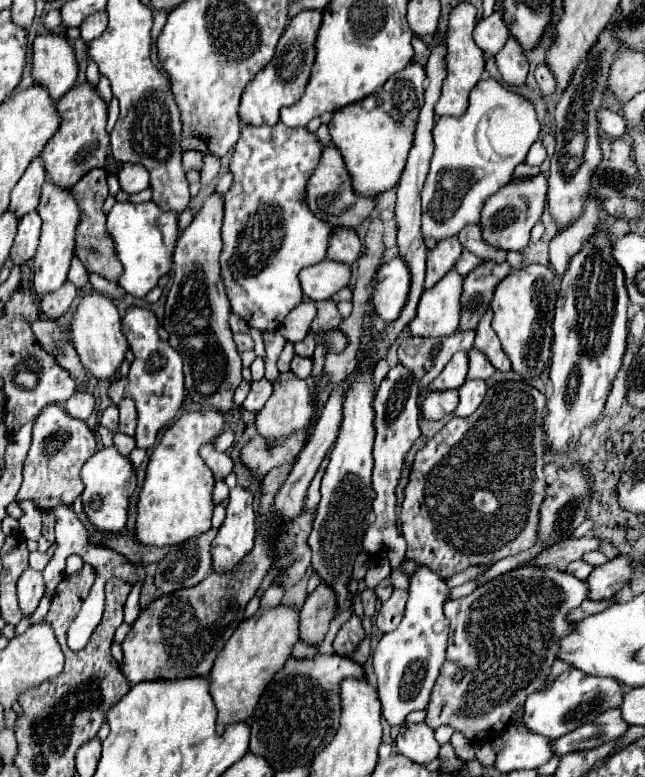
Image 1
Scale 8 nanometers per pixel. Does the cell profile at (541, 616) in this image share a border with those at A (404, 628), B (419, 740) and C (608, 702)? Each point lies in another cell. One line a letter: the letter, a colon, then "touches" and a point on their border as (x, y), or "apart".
A: touches (445, 652)
B: touches (429, 725)
C: touches (536, 692)

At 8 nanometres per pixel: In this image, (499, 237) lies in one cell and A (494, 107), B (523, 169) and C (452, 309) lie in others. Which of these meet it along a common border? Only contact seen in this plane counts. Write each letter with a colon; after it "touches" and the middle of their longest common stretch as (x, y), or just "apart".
A: touches (489, 197)
B: touches (527, 177)
C: apart

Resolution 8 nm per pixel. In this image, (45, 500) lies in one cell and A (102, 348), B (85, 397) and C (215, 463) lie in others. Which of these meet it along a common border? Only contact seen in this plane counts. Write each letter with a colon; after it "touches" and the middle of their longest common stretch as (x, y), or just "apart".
A: apart
B: touches (71, 415)
C: apart

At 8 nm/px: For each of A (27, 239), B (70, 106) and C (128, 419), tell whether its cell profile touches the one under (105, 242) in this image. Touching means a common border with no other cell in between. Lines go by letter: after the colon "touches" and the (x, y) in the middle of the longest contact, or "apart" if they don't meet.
A: apart
B: touches (85, 174)
C: apart

